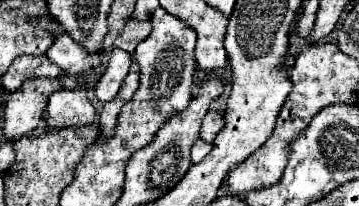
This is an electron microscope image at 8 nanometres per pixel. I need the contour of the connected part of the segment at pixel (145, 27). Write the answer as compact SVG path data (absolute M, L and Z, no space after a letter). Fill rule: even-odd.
M133 18L133 20L129 20L129 22L125 24L125 30L123 30L123 34L115 40L115 46L121 48L121 50L127 50L127 52L133 56L137 44L139 44L141 40L145 40L145 36L149 36L149 32L151 32L151 22L149 22L149 20L135 20L135 18Z

